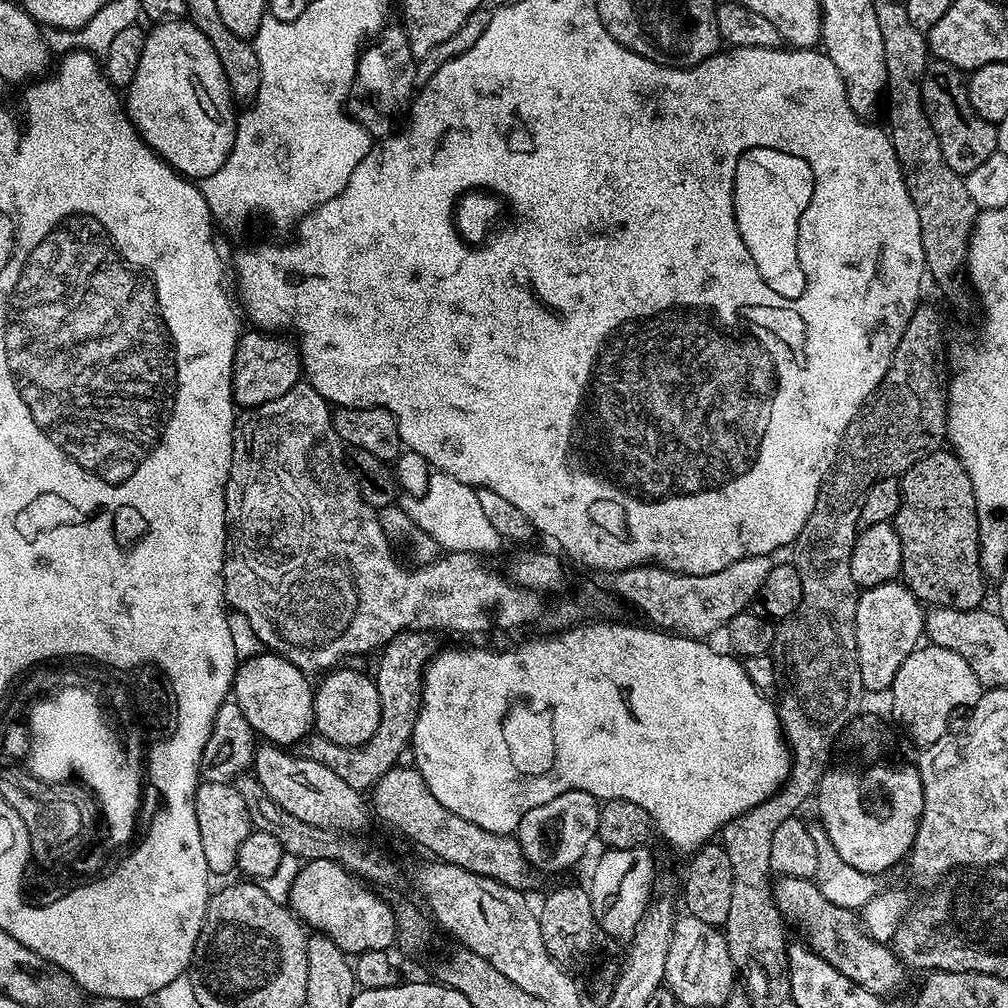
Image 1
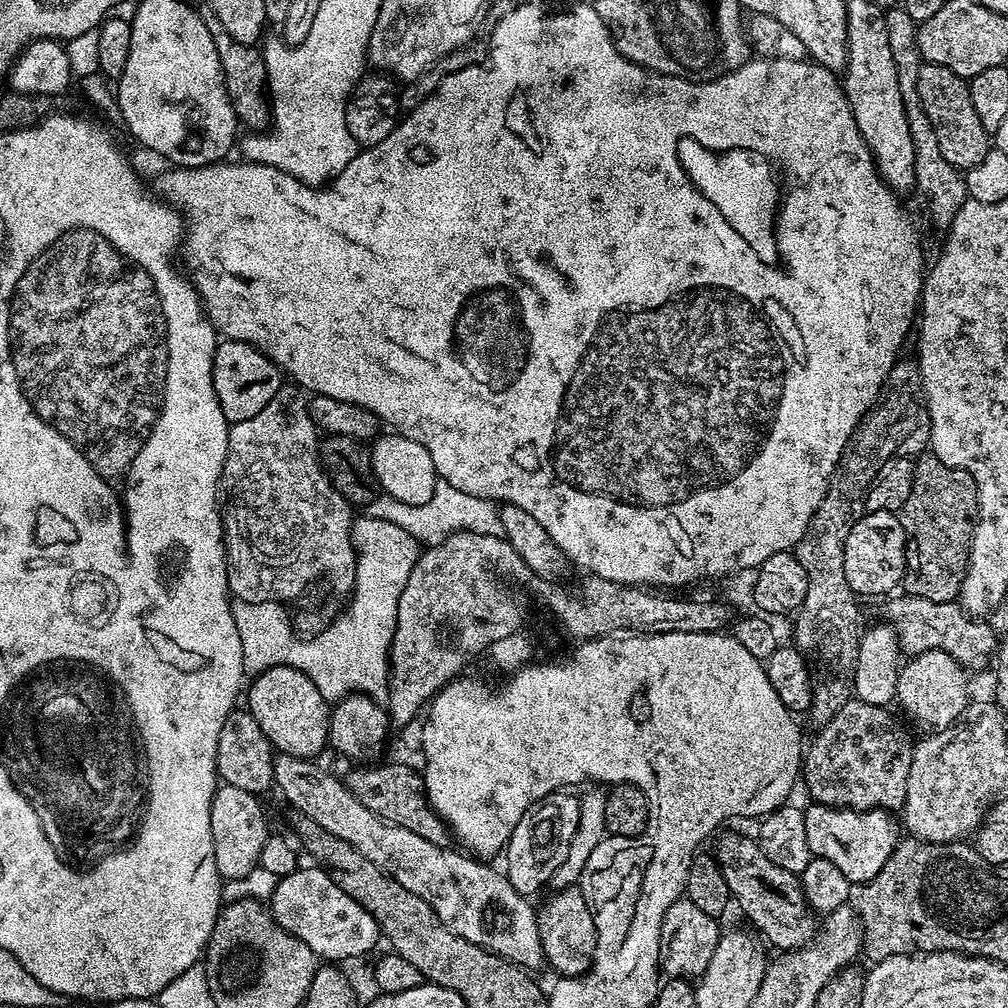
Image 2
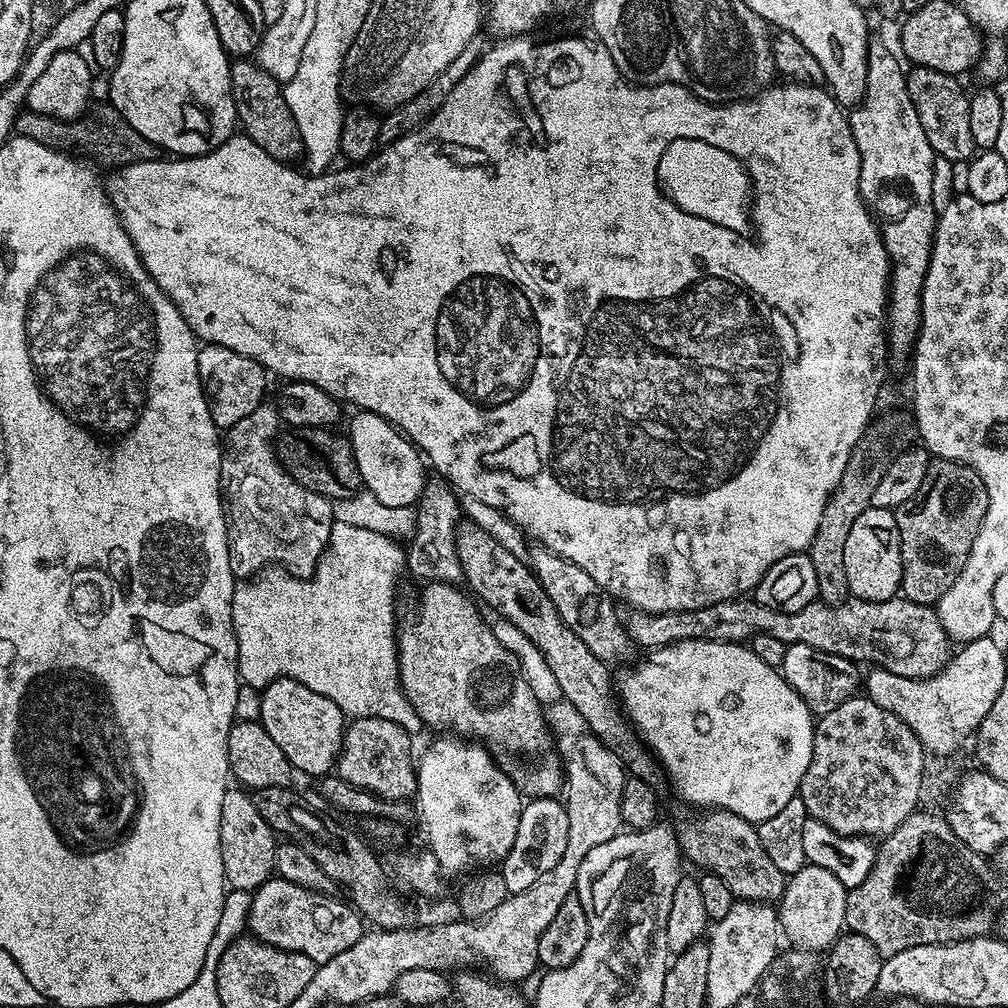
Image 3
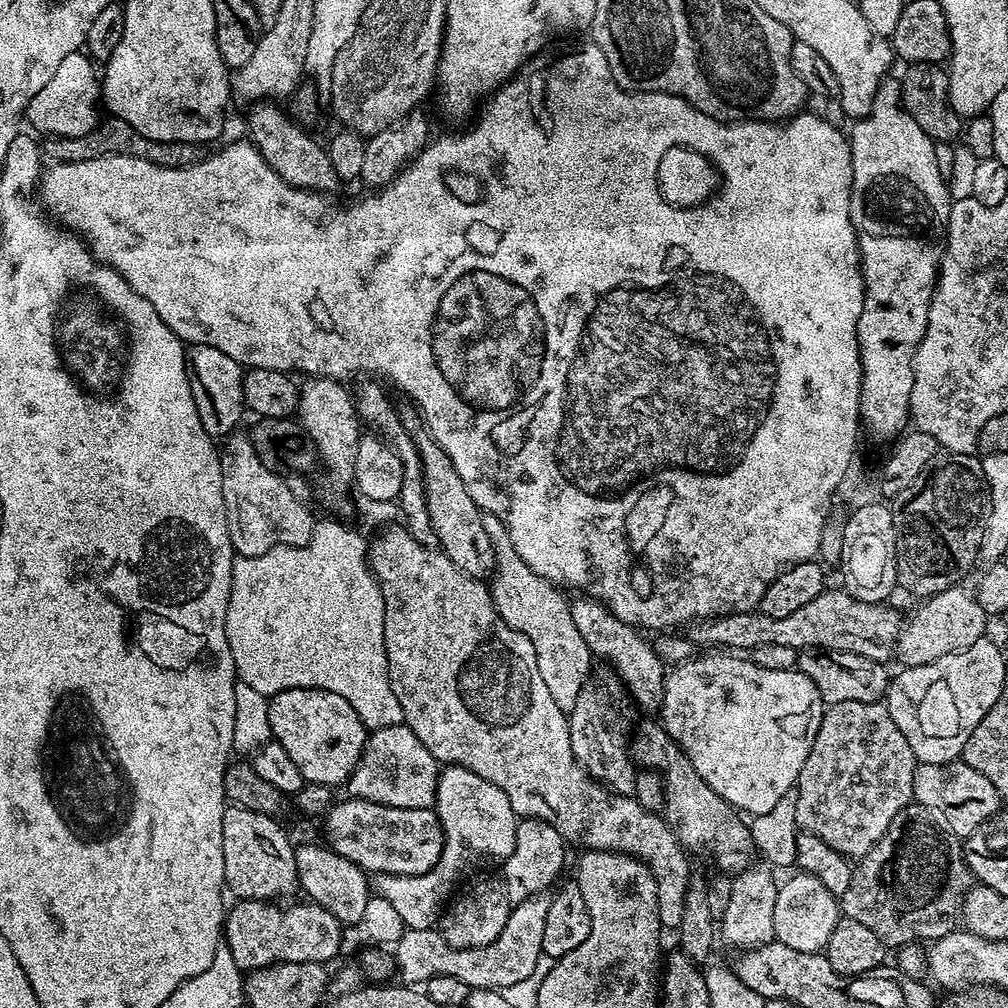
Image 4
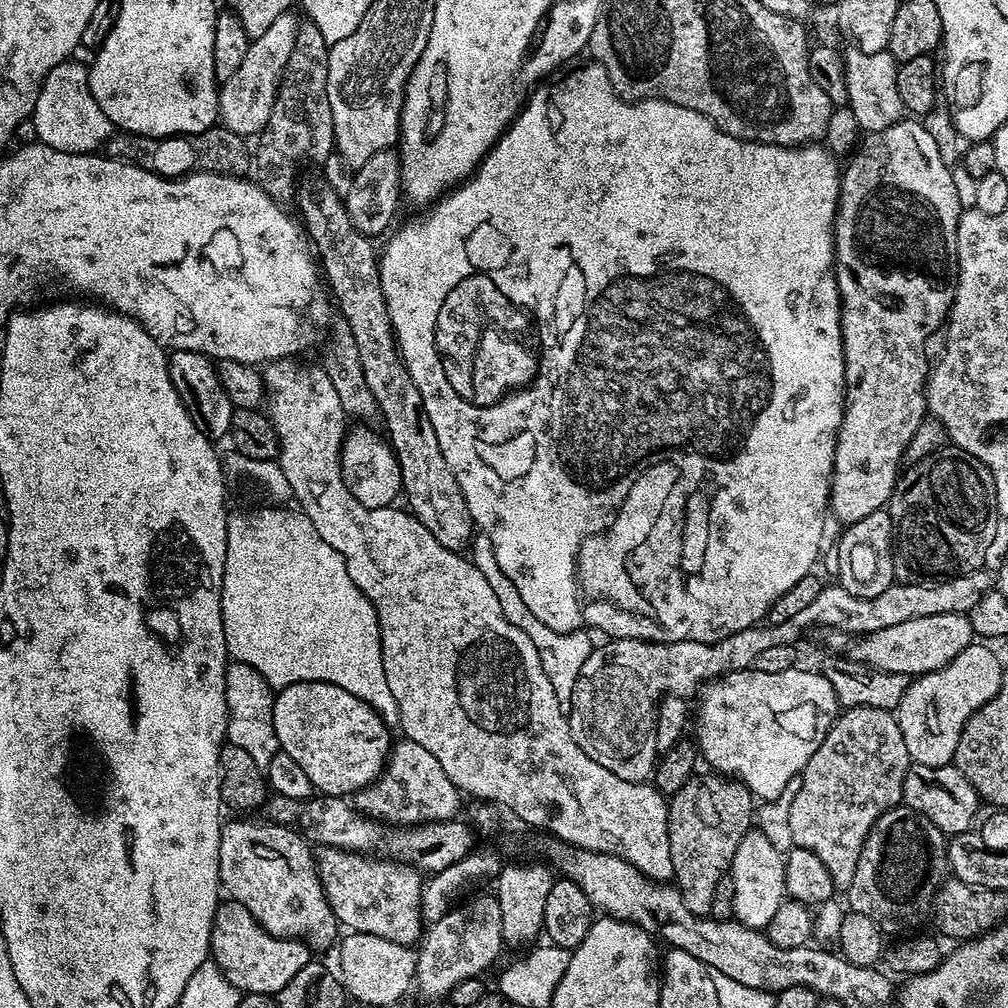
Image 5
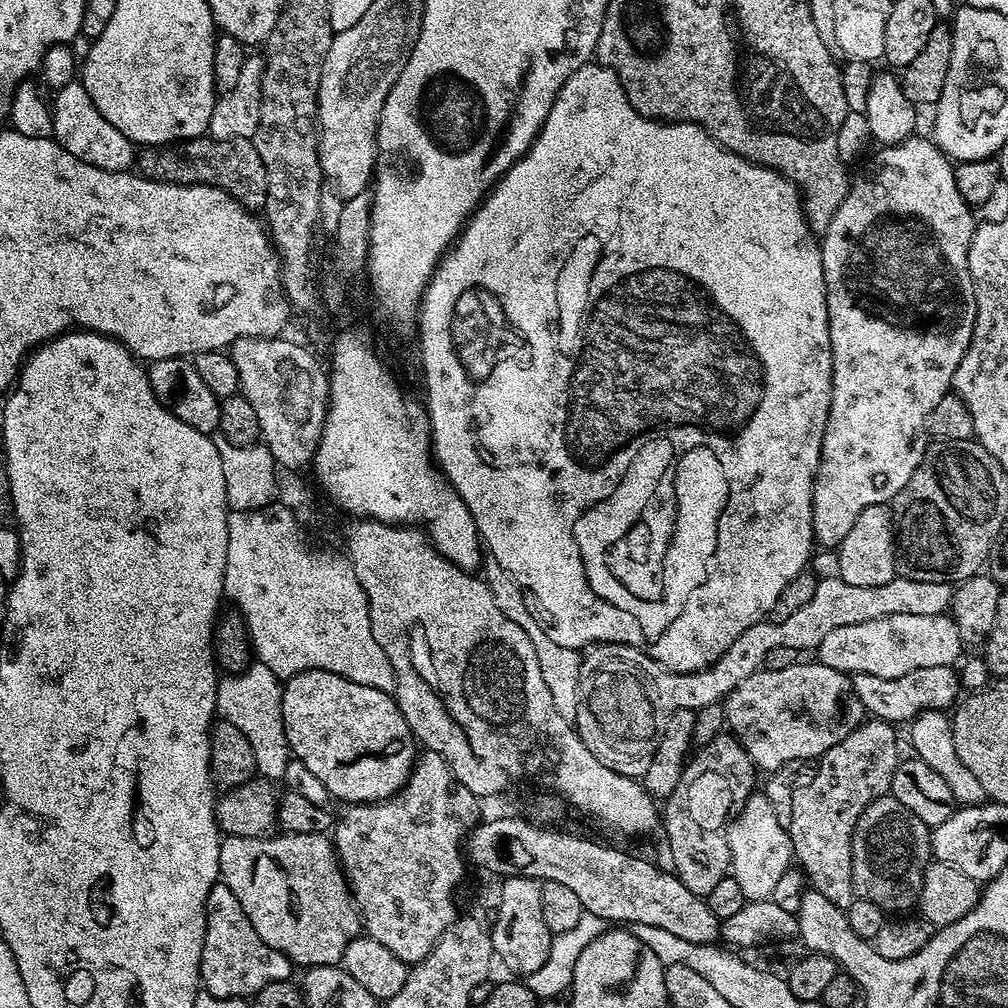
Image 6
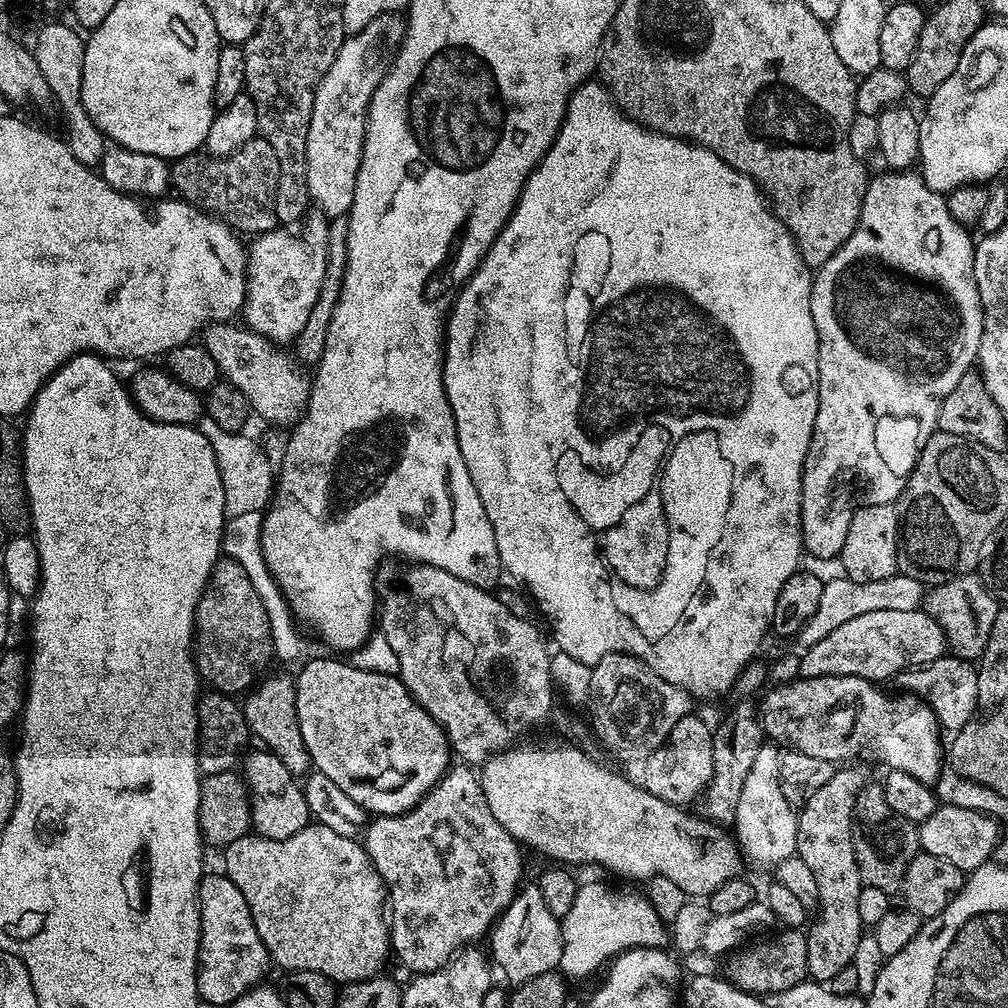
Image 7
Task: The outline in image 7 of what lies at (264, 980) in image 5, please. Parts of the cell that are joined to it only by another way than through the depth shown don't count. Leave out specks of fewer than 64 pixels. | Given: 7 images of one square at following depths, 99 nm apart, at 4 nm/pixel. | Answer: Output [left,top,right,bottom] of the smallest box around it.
[196,874,270,1006]

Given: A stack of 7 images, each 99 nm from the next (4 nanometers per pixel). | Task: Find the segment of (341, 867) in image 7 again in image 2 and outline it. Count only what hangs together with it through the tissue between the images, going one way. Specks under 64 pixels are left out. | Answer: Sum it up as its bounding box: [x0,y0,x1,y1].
[210,783,270,880]

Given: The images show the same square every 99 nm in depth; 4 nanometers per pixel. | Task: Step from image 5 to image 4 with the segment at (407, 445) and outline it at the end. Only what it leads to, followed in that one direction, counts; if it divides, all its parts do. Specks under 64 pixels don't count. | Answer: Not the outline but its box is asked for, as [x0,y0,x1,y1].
[247,99,496,580]

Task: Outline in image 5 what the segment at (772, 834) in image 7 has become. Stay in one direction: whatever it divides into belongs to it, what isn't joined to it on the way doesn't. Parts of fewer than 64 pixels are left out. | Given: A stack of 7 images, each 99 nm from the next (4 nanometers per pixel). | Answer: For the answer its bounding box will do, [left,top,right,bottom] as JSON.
[730,830,786,929]

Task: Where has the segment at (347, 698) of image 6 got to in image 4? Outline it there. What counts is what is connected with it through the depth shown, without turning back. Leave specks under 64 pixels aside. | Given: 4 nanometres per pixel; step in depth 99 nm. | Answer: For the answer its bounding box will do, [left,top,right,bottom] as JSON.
[268,688,369,786]

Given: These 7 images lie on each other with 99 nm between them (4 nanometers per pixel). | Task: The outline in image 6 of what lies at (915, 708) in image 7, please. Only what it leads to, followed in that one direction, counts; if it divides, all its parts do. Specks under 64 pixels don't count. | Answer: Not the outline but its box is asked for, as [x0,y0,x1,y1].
[726,662,866,774]

